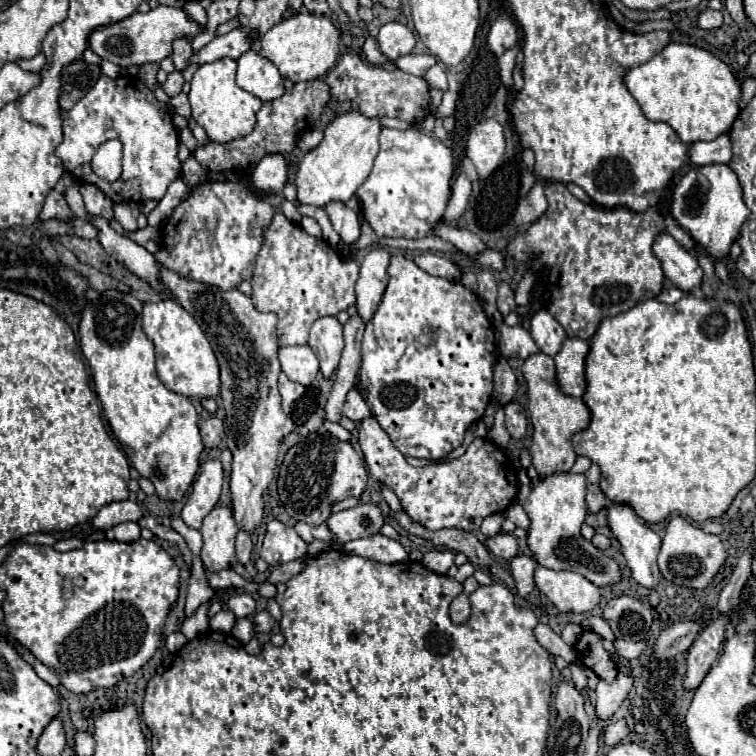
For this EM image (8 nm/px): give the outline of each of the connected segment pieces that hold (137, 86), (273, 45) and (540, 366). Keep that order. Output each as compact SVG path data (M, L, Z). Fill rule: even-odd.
M100 76L96 86L74 108L64 112L64 142L56 148L56 156L62 160L64 170L80 182L98 186L112 202L144 202L162 200L166 188L180 178L178 160L178 136L172 124L172 110L160 102L150 88L146 88L136 76L120 76L116 80ZM110 138L118 138L124 144L122 176L116 182L94 176L90 160L98 146Z
M296 14L272 26L260 40L260 56L268 58L282 74L292 82L322 78L338 60L340 54L340 32L324 16Z
M544 352L532 354L530 358L524 360L522 372L528 382L528 398L530 398L528 408L530 408L530 422L532 422L532 446L530 446L532 464L538 472L538 480L544 480L552 474L568 472L574 466L576 454L572 450L570 438L588 426L590 412L580 398L564 396L556 388L556 368L554 368L552 356Z

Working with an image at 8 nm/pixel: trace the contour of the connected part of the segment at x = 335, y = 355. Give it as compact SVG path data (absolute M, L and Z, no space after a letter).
M334 316L318 318L310 328L308 346L316 352L320 360L320 372L330 376L340 362L340 354L344 348L342 340L342 324Z

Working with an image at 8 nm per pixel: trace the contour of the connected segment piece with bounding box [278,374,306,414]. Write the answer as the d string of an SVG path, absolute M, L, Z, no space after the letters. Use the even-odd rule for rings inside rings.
M280 374L278 378L278 390L280 390L280 396L282 396L282 410L286 414L290 414L292 410L292 404L304 394L304 386L298 384L298 382L292 382L286 374Z

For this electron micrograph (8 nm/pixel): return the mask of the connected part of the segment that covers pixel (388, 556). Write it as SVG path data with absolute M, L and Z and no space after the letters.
M382 534L350 540L344 544L346 554L356 554L374 562L382 564L398 564L398 562L408 562L408 552L400 546L398 540L392 540Z

